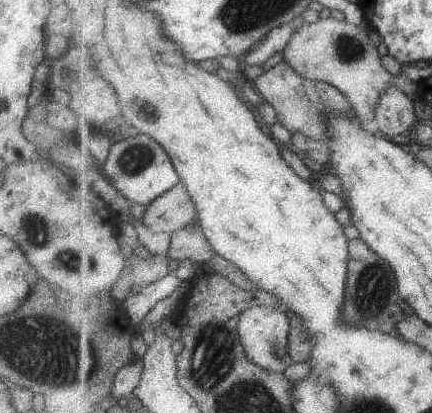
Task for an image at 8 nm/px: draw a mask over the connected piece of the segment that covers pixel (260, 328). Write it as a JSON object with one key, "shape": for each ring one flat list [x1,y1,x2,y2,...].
{"shape":[[256,305,241,314,238,323,238,332,244,345,246,356,258,364,260,368,268,372,279,372,284,374,284,370,291,364,294,364,290,350,288,350,288,334,292,330,290,317,278,307,269,307,266,305]]}

